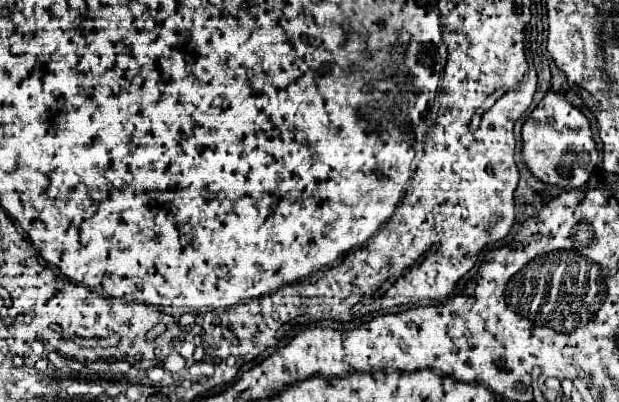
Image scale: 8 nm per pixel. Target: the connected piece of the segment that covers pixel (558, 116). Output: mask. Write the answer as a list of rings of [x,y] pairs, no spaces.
[[[549,91],[541,105],[535,107],[525,121],[523,129],[523,159],[531,173],[545,183],[559,187],[581,187],[587,183],[589,175],[599,163],[597,145],[593,141],[589,119],[573,107],[561,93]]]

